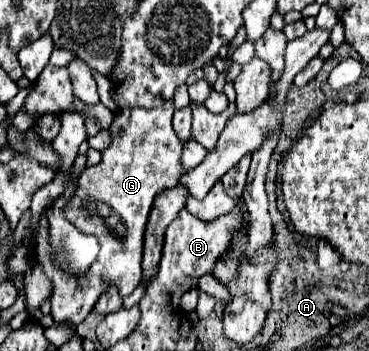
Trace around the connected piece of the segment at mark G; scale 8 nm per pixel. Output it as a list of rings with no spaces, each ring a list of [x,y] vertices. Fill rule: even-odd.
[[[173,101],[163,103],[155,109],[123,109],[111,123],[113,143],[103,151],[103,161],[95,167],[87,167],[79,175],[79,191],[75,199],[67,205],[67,217],[73,221],[83,233],[95,235],[99,239],[101,251],[99,259],[91,265],[91,271],[79,279],[71,277],[63,269],[51,263],[51,247],[47,243],[47,219],[41,217],[39,231],[35,237],[35,257],[37,263],[45,269],[47,277],[53,281],[53,297],[51,297],[51,317],[59,323],[79,325],[93,309],[95,301],[103,291],[107,291],[107,283],[115,283],[121,297],[131,295],[141,281],[141,257],[143,257],[143,233],[147,225],[149,211],[153,207],[155,197],[175,187],[175,179],[183,175],[181,153],[183,143],[175,139],[175,131],[171,127],[173,117]],[[99,205],[103,207],[123,207],[123,227],[109,231],[105,227],[103,217],[97,213]]]

